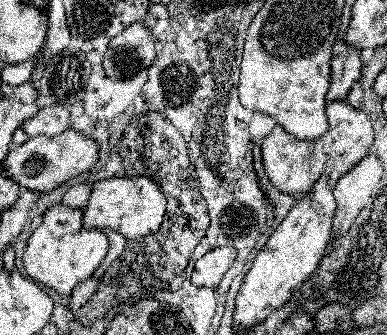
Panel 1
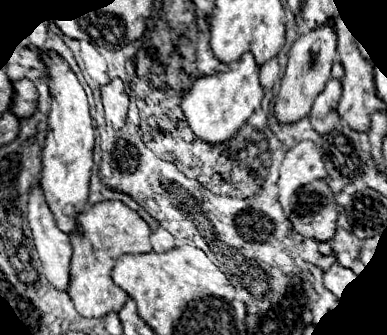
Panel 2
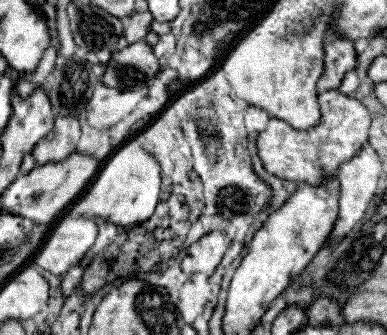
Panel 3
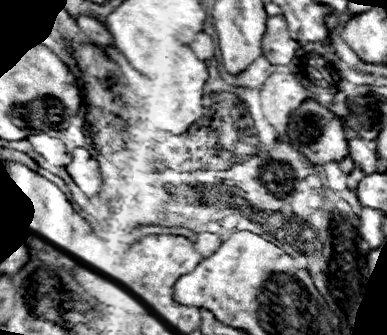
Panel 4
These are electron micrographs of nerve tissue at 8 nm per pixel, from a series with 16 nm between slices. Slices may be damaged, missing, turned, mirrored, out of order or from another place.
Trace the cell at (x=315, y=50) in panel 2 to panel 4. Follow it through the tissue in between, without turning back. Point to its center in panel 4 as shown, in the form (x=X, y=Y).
(x=240, y=18)

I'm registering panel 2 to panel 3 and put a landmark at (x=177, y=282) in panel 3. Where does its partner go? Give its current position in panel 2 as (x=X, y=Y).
(x=111, y=65)

